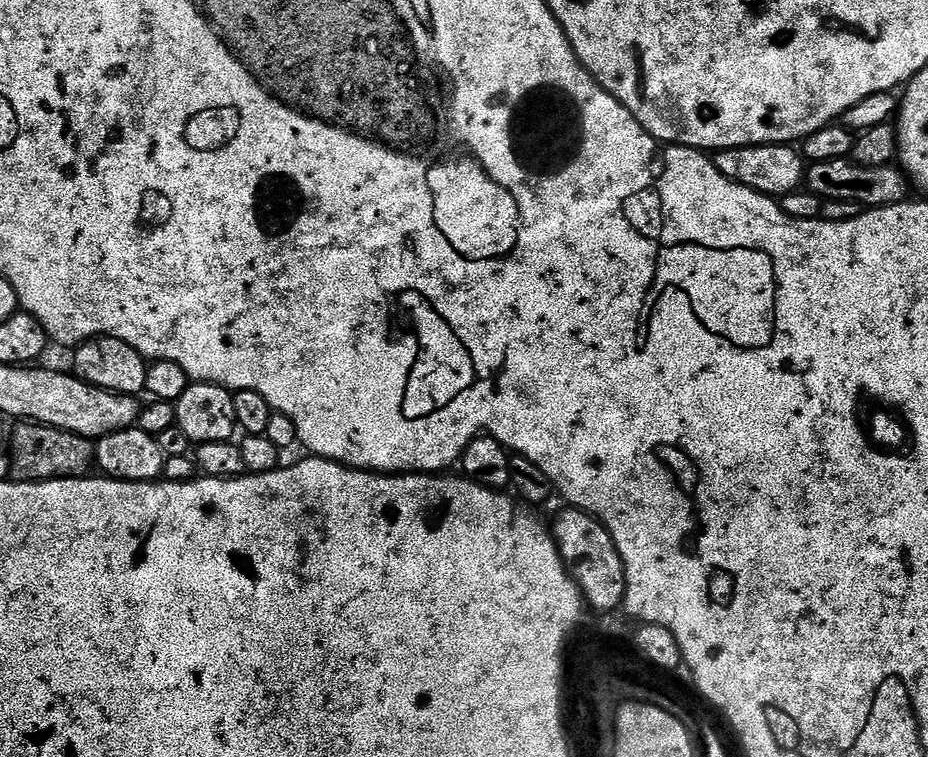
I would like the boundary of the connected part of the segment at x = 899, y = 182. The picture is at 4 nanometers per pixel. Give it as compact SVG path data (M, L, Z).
M845 158L813 163L806 172L806 188L825 202L850 202L853 206L867 210L905 203L909 199L910 181L899 167L892 164L862 166Z

